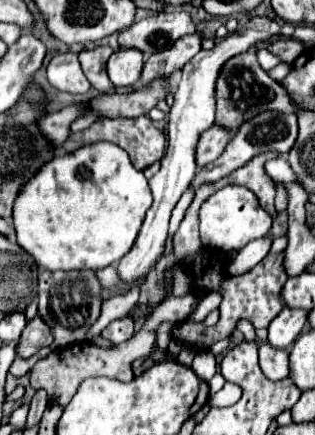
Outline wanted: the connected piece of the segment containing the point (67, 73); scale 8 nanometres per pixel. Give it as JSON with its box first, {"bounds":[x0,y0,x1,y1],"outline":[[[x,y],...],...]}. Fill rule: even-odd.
{"bounds":[48,53,90,93],"outline":[[[58,53],[48,63],[48,81],[52,87],[68,93],[86,93],[90,81],[82,73],[76,53]]]}

